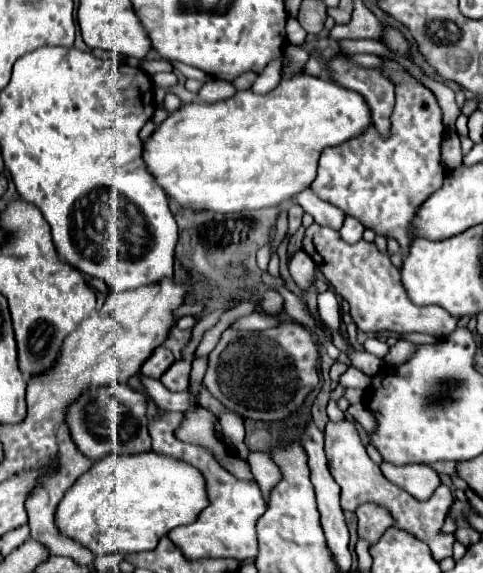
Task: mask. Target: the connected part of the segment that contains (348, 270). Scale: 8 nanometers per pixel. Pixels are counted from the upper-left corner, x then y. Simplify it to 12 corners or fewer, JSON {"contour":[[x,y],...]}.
{"contour":[[312,223],[302,251],[360,331],[444,339],[458,319],[418,307],[374,243]]}

